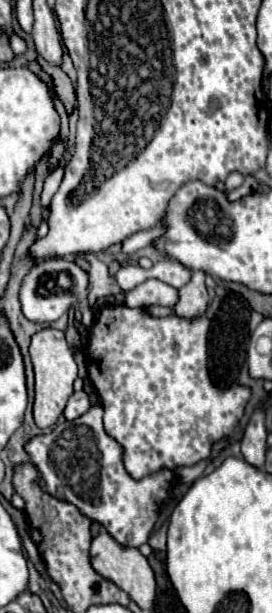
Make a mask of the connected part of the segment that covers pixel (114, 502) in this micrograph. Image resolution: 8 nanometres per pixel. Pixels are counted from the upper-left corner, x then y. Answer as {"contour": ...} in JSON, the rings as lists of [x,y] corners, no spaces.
{"contour":[[[97,403],[75,421],[61,421],[47,433],[33,437],[27,445],[29,459],[41,471],[41,485],[51,495],[73,503],[91,521],[99,521],[121,545],[141,547],[147,543],[159,507],[169,499],[175,475],[159,469],[143,479],[133,479],[123,467],[123,447],[103,427],[103,407]]]}

